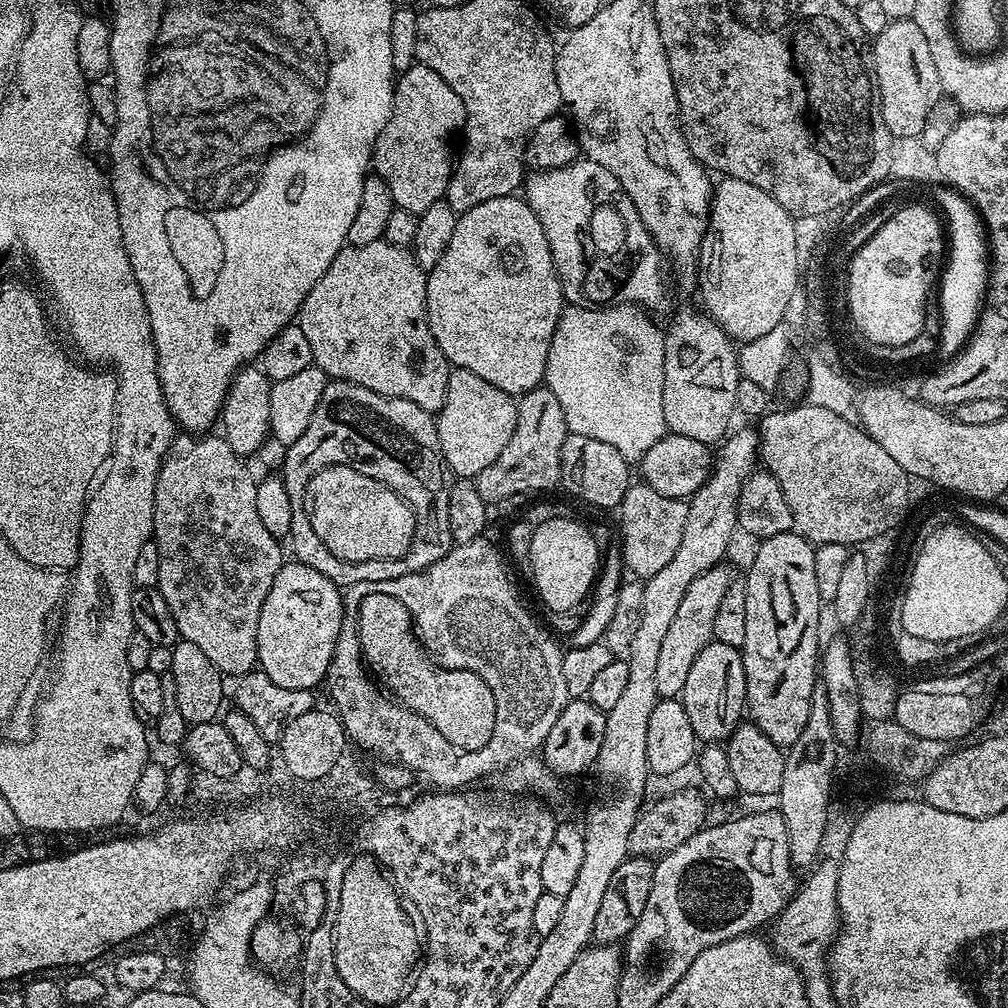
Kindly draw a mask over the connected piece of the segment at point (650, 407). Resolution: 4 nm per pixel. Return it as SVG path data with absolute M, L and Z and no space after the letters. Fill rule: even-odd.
M635 304L568 306L558 318L544 384L558 398L571 434L607 442L629 462L639 462L668 432L662 414L664 332Z

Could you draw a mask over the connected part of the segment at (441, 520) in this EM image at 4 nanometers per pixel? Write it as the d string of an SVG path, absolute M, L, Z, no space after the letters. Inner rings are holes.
M329 379L326 390L322 390L322 398L318 398L318 407L314 409L314 418L310 418L310 426L306 426L306 430L302 433L302 438L298 438L298 442L288 445L286 462L282 469L286 494L290 494L290 507L294 509L294 522L292 523L290 541L292 540L292 552L296 555L293 557L299 563L318 570L318 574L326 574L326 578L330 578L337 586L351 586L360 584L363 580L366 582L393 580L402 576L402 570L406 570L406 574L417 572L434 562L438 562L438 558L445 556L454 547L452 535L450 534L450 514L442 512L442 516L436 516L438 506L432 506L432 508L418 506L418 510L420 510L420 526L418 526L418 530L420 530L422 538L424 536L428 536L428 538L414 544L412 556L408 556L406 566L384 562L384 564L370 564L370 566L350 568L350 566L342 566L338 562L338 558L334 560L332 552L326 550L322 546L322 542L314 536L314 532L306 528L302 506L300 506L300 492L302 492L304 482L308 480L308 476L316 468L346 466L346 462L356 462L356 468L362 468L364 472L370 472L370 474L374 474L378 478L384 478L394 488L404 490L404 492L450 492L452 489L448 464L444 461L442 446L438 442L438 430L436 429L433 413L422 410L422 406L414 406L414 402L406 402L402 398L390 398L382 394L374 394L374 390L366 390L366 386L358 386L354 382ZM440 534L444 534L444 540L446 540L444 546L440 542L440 538L442 538Z

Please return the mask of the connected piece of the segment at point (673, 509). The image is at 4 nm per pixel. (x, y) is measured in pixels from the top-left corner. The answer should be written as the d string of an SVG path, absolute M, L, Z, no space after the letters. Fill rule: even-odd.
M643 482L629 486L618 509L618 533L623 548L623 567L636 578L658 574L658 570L662 570L662 566L666 566L670 558L674 558L678 542L682 542L682 530L686 530L687 513L688 500L666 498L666 494L658 494L658 490Z

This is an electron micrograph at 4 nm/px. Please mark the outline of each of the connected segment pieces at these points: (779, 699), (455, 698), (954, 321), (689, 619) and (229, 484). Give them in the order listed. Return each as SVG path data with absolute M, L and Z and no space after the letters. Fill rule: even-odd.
M795 530L774 534L770 538L760 540L757 545L756 557L753 558L752 565L748 568L748 577L743 577L742 580L746 590L746 642L744 647L740 649L740 657L746 670L746 712L751 723L756 724L758 730L762 730L762 734L766 734L766 738L770 738L770 742L774 742L782 750L787 750L792 747L794 742L798 742L798 734L802 734L802 730L806 730L806 718L810 718L812 687L818 683L818 648L816 652L816 643L820 640L820 607L822 607L822 601L818 594L818 582L814 579L816 548L811 541Z
M390 593L361 597L357 603L357 632L367 667L375 677L384 680L399 703L426 718L455 748L480 750L486 746L497 717L493 691L473 671L441 668L428 658L408 604Z
M938 184L932 196L943 216L947 240L946 263L938 284L942 316L939 347L942 354L953 356L966 345L979 320L990 271L988 243L983 221L966 196L944 184Z
M724 566L706 570L706 574L698 574L698 578L690 582L678 606L678 614L674 614L658 653L655 682L658 685L658 697L676 698L683 693L686 678L690 675L690 666L694 666L694 658L698 658L702 649L713 641L714 617L718 615L718 606L722 603L723 595L733 583L734 576L731 576Z
M177 434L173 436L170 446L166 450L164 460L158 470L158 482L154 490L154 510L152 511L152 539L158 546L158 582L162 598L166 598L166 606L170 606L170 614L174 614L174 626L179 639L186 642L194 642L210 662L225 677L239 678L245 676L247 672L253 671L257 667L256 663L256 635L258 634L258 614L262 614L262 602L266 602L266 594L270 594L270 586L274 586L274 578L278 570L286 562L286 556L280 553L281 541L262 526L258 519L258 506L254 503L254 494L256 493L257 481L252 480L248 473L245 461L229 444L224 440L223 435L216 434Z

